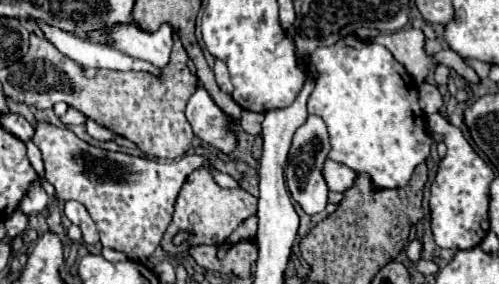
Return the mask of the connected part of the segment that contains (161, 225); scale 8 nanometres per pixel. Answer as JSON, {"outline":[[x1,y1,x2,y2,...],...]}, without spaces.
{"outline":[[46,121,34,123,32,143,42,151,46,179,54,185,58,199,80,201,98,227,100,243,122,251,128,259,138,263,146,263,160,245,160,239,172,221,178,191,194,169,208,167,220,187,238,187,236,179,220,173,212,167,208,157,196,153,188,153,172,163,158,163,148,157,132,157,92,147,66,127,54,127]]}

